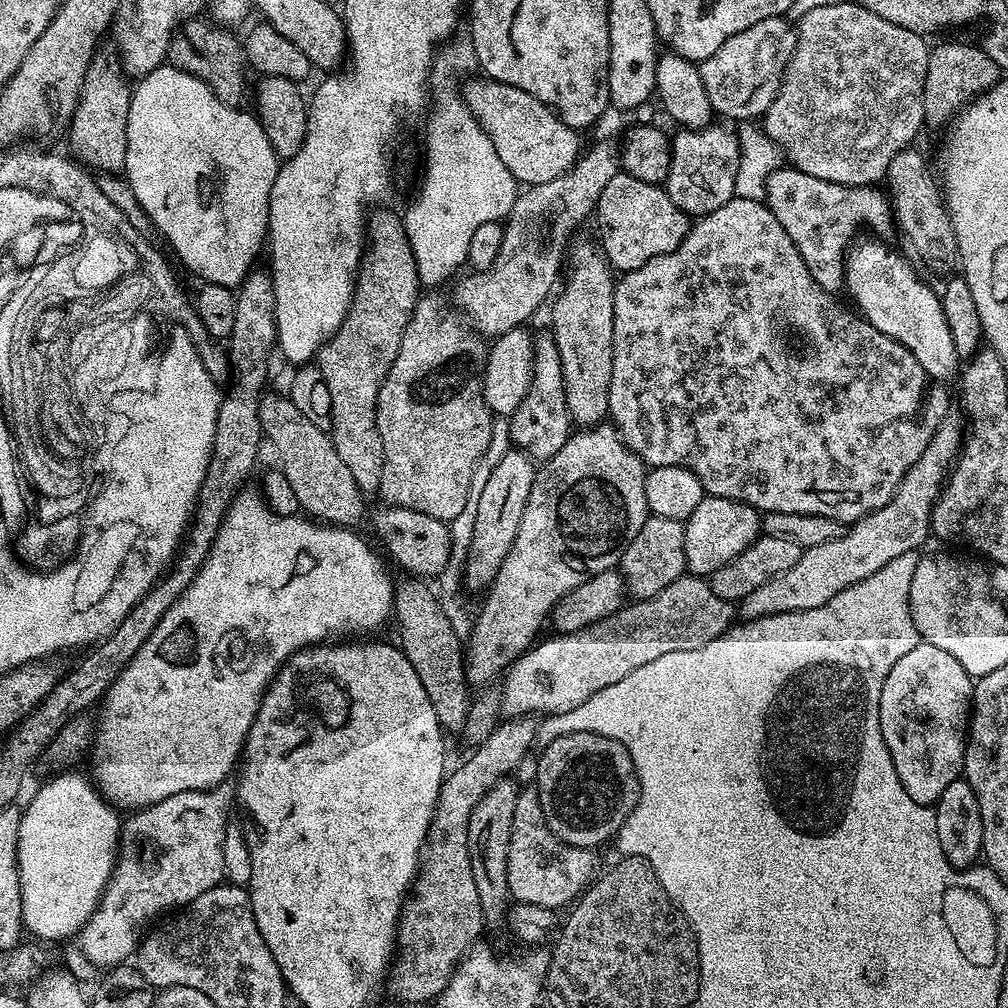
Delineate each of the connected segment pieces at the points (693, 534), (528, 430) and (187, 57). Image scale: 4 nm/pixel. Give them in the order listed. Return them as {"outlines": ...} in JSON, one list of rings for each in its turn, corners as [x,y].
{"outlines":[[[[707,494],[698,502],[694,514],[683,521],[684,525],[684,549],[686,550],[685,569],[691,575],[701,578],[711,577],[726,562],[738,558],[742,550],[749,548],[762,534],[762,516],[754,506],[750,506],[744,500],[731,500],[721,496],[709,496]]],[[[551,335],[538,336],[534,342],[535,362],[532,367],[531,389],[519,404],[511,422],[511,440],[521,451],[527,452],[538,462],[548,460],[568,441],[572,433],[572,419],[565,406],[564,383],[562,382],[561,356]]],[[[211,19],[188,20],[177,27],[172,34],[172,40],[168,43],[167,63],[172,64],[178,70],[186,70],[194,74],[214,94],[223,104],[233,106],[241,102],[240,95],[244,92],[244,76],[240,70],[240,60],[242,64],[242,44],[239,39],[235,40],[231,36],[227,27],[221,26]]]]}

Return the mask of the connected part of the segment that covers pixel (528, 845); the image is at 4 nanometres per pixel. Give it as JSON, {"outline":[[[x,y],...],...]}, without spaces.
{"outline":[[[535,787],[520,788],[514,802],[514,827],[510,829],[510,858],[506,858],[508,895],[515,903],[567,909],[596,879],[596,854],[593,849],[579,848],[555,836],[546,822]]]}

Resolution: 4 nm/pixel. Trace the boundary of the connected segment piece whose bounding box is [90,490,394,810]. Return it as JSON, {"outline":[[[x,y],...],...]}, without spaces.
{"outline":[[[241,490],[236,493],[227,514],[224,515],[222,526],[210,546],[210,554],[206,562],[202,562],[194,582],[190,582],[190,586],[186,586],[178,602],[174,602],[174,606],[170,606],[170,610],[162,614],[162,622],[154,626],[154,634],[150,634],[146,642],[142,642],[142,650],[138,650],[138,654],[134,654],[126,670],[118,674],[118,678],[109,686],[108,692],[99,705],[95,743],[90,751],[90,760],[92,758],[90,776],[100,795],[117,809],[149,808],[150,805],[162,802],[174,794],[206,792],[223,785],[225,783],[223,780],[231,774],[232,767],[234,767],[234,772],[241,759],[250,726],[256,721],[264,692],[276,676],[277,670],[295,652],[325,643],[329,638],[367,637],[364,636],[367,632],[378,631],[387,620],[389,623],[393,615],[394,579],[392,580],[391,574],[388,573],[387,566],[372,553],[371,546],[358,533],[352,532],[356,530],[348,526],[325,526],[315,519],[305,518],[300,514],[281,516],[280,513],[273,512],[268,507],[259,491],[257,493],[248,491]]]}

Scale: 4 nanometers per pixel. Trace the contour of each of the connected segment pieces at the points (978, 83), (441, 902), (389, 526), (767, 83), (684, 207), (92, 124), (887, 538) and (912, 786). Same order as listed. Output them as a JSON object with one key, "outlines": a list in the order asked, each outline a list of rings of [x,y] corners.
{"outlines":[[[[940,44],[933,47],[928,53],[928,65],[926,66],[926,82],[924,83],[924,123],[930,129],[943,129],[964,105],[988,92],[1002,79],[1002,69],[996,65],[994,58],[986,54],[983,47],[972,44]]],[[[531,715],[501,719],[490,734],[490,738],[462,759],[464,761],[453,772],[451,769],[445,775],[438,794],[436,809],[432,815],[432,827],[428,830],[426,847],[422,852],[422,863],[404,904],[400,907],[400,921],[396,924],[394,959],[386,976],[386,992],[389,992],[394,999],[405,1000],[408,1004],[435,1001],[446,990],[461,960],[479,941],[476,939],[479,938],[480,931],[485,931],[482,902],[478,902],[478,886],[474,886],[474,870],[470,870],[470,850],[468,849],[470,814],[474,814],[474,806],[482,802],[490,786],[515,773],[522,758],[533,751],[537,727],[537,721]]],[[[383,506],[372,516],[372,524],[380,535],[386,551],[390,552],[394,559],[405,568],[405,573],[416,578],[439,577],[448,566],[448,559],[452,557],[452,533],[449,525],[438,518],[430,518],[430,514],[418,514],[418,510],[398,508],[395,506]]],[[[771,16],[762,18],[762,22],[754,22],[754,26],[746,26],[742,34],[734,34],[734,38],[726,38],[710,58],[699,61],[698,67],[702,86],[706,86],[706,98],[710,98],[710,106],[717,117],[725,121],[733,122],[755,121],[763,117],[765,110],[774,102],[774,98],[780,89],[780,83],[784,81],[784,72],[788,69],[788,63],[796,49],[795,27],[784,16]]],[[[713,122],[707,128],[680,128],[677,136],[671,137],[672,157],[670,170],[664,179],[663,189],[670,194],[670,202],[678,206],[689,218],[699,218],[718,210],[718,206],[726,206],[735,197],[735,179],[738,171],[740,144],[737,133],[723,123]]],[[[97,51],[88,63],[82,82],[80,97],[70,121],[72,148],[81,165],[97,173],[120,174],[126,162],[126,126],[130,114],[133,85],[126,75],[124,65],[115,51]]],[[[946,418],[940,423],[934,438],[930,440],[930,446],[926,446],[926,450],[922,452],[922,458],[918,458],[918,462],[914,466],[910,466],[910,470],[904,475],[898,486],[896,497],[889,504],[882,506],[882,510],[874,510],[868,516],[857,520],[845,531],[842,538],[834,538],[834,542],[822,542],[822,546],[803,549],[798,562],[791,570],[786,570],[786,574],[778,574],[774,578],[770,578],[770,582],[762,582],[762,586],[758,586],[758,590],[746,594],[746,598],[739,601],[739,615],[741,612],[744,620],[757,620],[763,616],[773,616],[783,612],[814,610],[818,606],[830,602],[830,598],[834,598],[842,590],[870,578],[870,574],[878,574],[878,570],[882,570],[882,566],[886,566],[886,562],[894,562],[894,558],[899,558],[900,555],[907,552],[916,552],[919,544],[924,539],[929,539],[932,527],[932,507],[936,505],[936,499],[940,497],[940,489],[943,488],[944,482],[948,478],[950,466],[955,464],[956,456],[960,452],[962,424],[961,421],[959,424],[958,421],[952,419]]],[[[921,643],[910,650],[910,654],[902,654],[898,662],[886,674],[886,682],[882,686],[880,699],[880,725],[882,738],[886,742],[886,750],[890,750],[890,758],[894,758],[894,770],[898,770],[898,778],[914,798],[914,802],[935,805],[936,799],[950,786],[950,782],[961,779],[964,771],[964,745],[968,738],[968,725],[972,710],[973,677],[954,658],[954,654],[946,654],[946,650],[938,650],[938,646]]]]}

